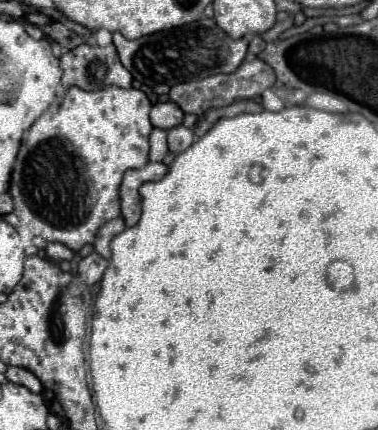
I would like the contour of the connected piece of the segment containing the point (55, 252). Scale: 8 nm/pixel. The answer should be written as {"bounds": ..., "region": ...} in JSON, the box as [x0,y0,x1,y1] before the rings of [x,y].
{"bounds":[45,244,73,262],"region":[[[49,244],[49,246],[45,248],[45,252],[47,252],[47,256],[49,256],[51,260],[55,260],[55,262],[71,260],[71,258],[73,258],[73,252],[71,252],[65,244]]]}

